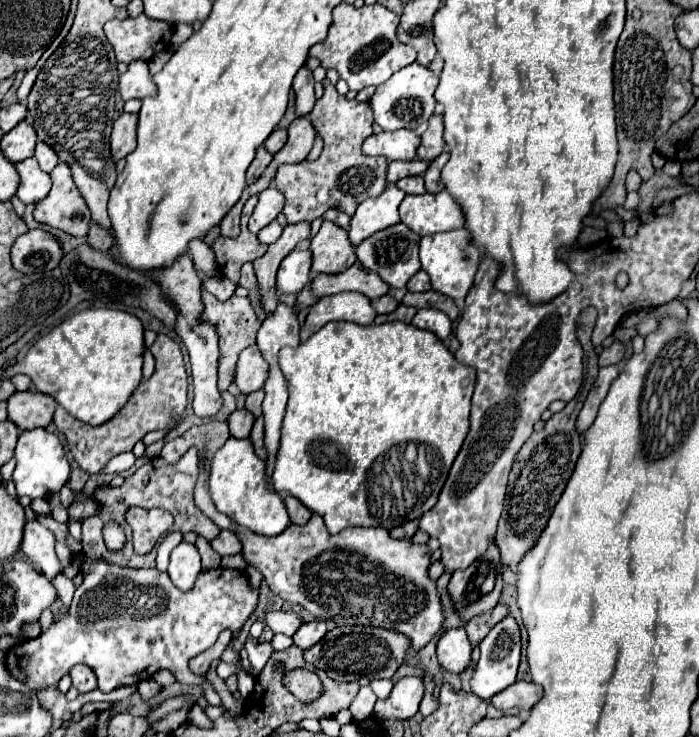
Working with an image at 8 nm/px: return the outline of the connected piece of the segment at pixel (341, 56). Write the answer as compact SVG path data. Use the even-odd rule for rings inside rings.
M339 4L333 10L333 24L323 44L315 44L309 50L311 58L317 58L323 68L335 68L339 76L349 84L353 92L365 86L379 86L391 78L397 70L415 62L415 52L407 44L401 44L395 36L399 16L381 8L379 4L353 8L351 4Z

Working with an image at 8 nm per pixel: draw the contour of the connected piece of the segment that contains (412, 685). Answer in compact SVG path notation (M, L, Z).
M417 676L401 678L395 684L395 688L387 700L377 700L375 716L383 718L383 720L389 720L389 718L409 720L419 712L423 694L425 694L423 678L417 678Z

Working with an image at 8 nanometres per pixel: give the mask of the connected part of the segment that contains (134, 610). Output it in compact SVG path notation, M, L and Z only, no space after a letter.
M103 560L93 562L93 566L89 564L87 568L89 574L85 574L85 582L75 590L75 598L71 602L69 612L57 618L37 638L19 642L11 650L7 650L5 666L9 674L25 682L33 692L39 692L41 688L59 684L63 674L67 674L67 668L75 664L85 664L95 672L98 688L103 692L111 692L119 686L139 684L141 680L149 680L157 670L165 668L173 672L177 682L189 686L201 686L205 700L213 706L219 706L221 698L215 692L215 688L201 676L195 676L187 664L193 656L213 646L221 630L231 630L231 634L237 634L247 622L247 618L255 612L259 602L259 590L249 584L245 572L229 570L229 568L207 570L197 576L195 588L191 588L189 592L181 592L179 588L173 586L169 574L159 572L157 568L149 568L149 570L119 568L119 566L109 566Z

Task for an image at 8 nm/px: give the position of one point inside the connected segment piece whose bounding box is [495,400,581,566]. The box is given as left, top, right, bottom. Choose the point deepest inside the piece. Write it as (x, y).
(545, 463)

